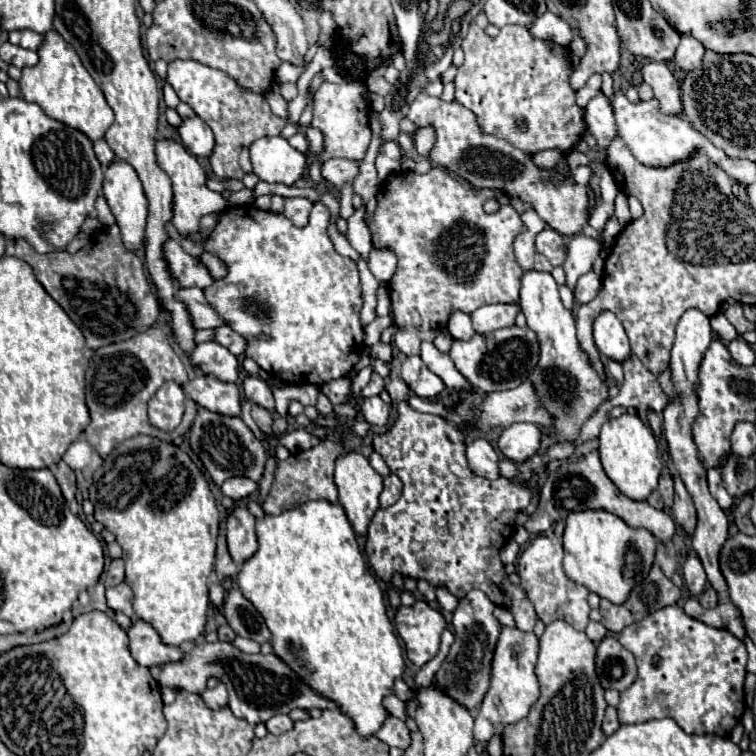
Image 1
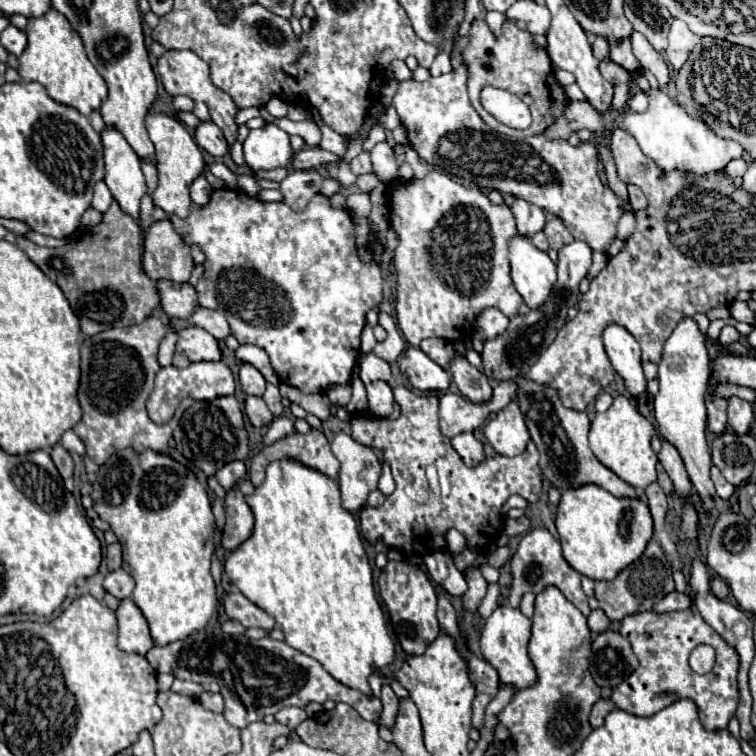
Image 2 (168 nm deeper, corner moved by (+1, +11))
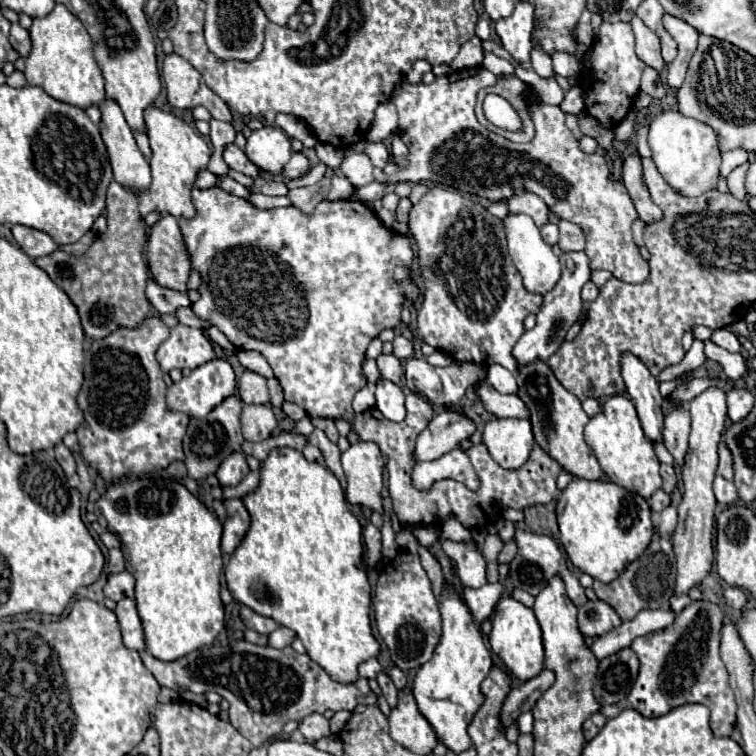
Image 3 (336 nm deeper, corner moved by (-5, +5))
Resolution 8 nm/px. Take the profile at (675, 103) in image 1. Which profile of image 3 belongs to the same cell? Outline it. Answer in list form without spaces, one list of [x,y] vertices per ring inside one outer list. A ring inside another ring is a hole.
[[[637,17],[631,19],[631,25],[633,25],[633,33],[635,33],[635,39],[637,39],[637,55],[639,59],[653,67],[657,73],[663,73],[665,69],[665,61],[661,57],[661,49],[659,49],[659,37],[649,31]]]

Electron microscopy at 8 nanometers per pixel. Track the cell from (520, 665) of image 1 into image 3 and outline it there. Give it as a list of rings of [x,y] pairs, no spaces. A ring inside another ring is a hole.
[[[513,597],[501,599],[495,607],[495,615],[493,615],[493,629],[487,635],[491,651],[501,657],[501,661],[505,663],[507,671],[521,681],[533,679],[535,675],[539,675],[539,671],[543,671],[543,645],[541,645],[541,627],[535,619],[533,609],[525,607],[523,603],[515,601]]]

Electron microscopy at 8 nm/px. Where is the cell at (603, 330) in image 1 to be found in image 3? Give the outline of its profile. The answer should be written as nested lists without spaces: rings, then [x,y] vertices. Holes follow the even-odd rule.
[[[623,351],[621,355],[621,375],[627,387],[627,395],[637,409],[645,435],[651,441],[661,441],[663,397],[659,395],[657,379],[647,371],[639,357],[631,355],[631,351]]]

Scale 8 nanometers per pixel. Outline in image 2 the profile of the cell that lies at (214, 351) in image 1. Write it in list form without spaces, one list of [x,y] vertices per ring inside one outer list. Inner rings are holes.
[[[187,327],[177,331],[177,353],[189,361],[219,361],[221,351],[217,339],[201,327]]]

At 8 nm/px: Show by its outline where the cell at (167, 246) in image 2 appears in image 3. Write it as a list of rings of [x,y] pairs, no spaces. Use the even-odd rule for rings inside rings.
[[[163,215],[149,233],[147,261],[153,279],[167,289],[187,293],[187,279],[191,271],[191,257],[183,243],[177,219]]]

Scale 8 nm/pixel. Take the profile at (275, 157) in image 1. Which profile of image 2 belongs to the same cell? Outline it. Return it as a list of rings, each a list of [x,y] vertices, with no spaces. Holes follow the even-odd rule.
[[[265,125],[261,129],[251,129],[247,139],[243,141],[243,155],[245,163],[253,169],[275,169],[287,167],[293,149],[289,145],[289,135],[275,125]]]

